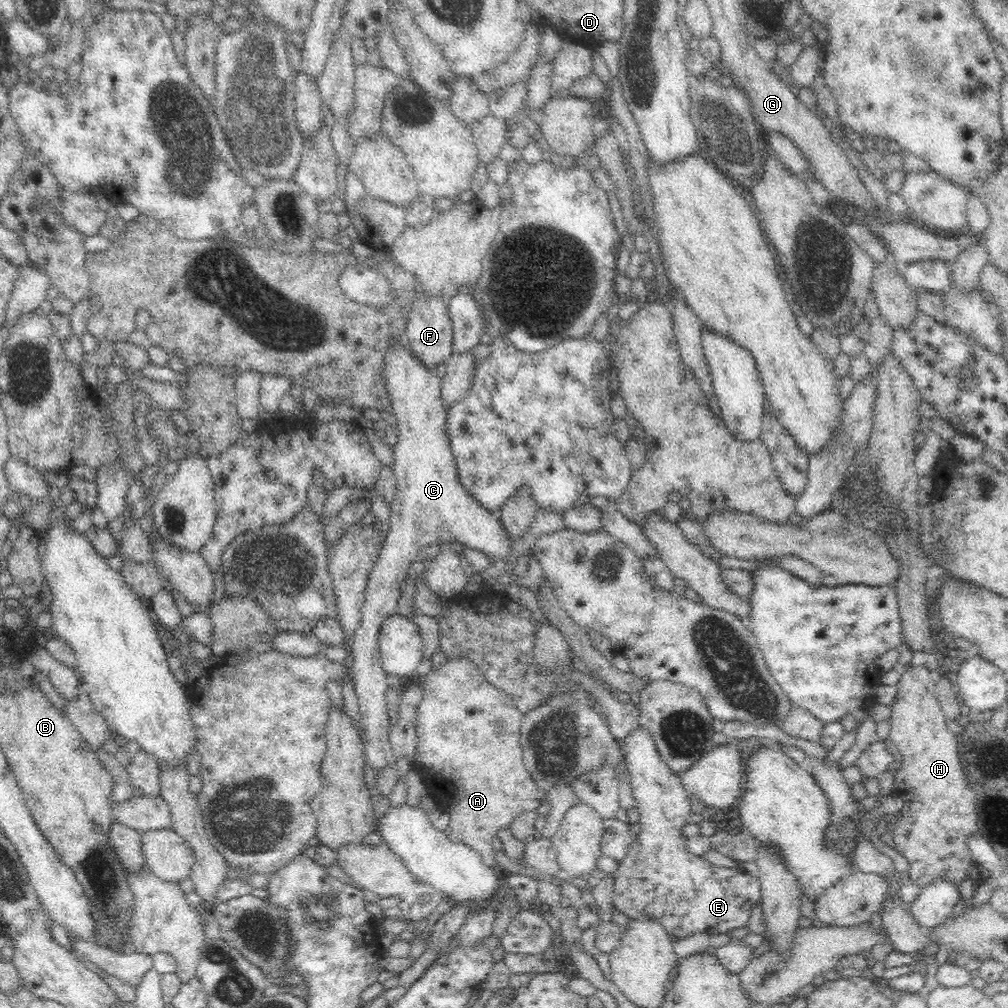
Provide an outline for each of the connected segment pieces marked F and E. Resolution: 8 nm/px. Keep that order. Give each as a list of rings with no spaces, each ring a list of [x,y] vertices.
[[[416,300],[410,310],[404,338],[416,358],[435,370],[452,352],[452,327],[448,308],[442,300]]]
[[[638,725],[622,742],[627,776],[630,778],[633,798],[640,811],[640,835],[632,843],[630,852],[619,862],[614,879],[613,905],[615,910],[629,919],[651,916],[659,920],[668,934],[676,938],[704,932],[712,935],[724,934],[734,928],[748,926],[752,911],[760,906],[761,885],[758,877],[748,875],[741,868],[725,869],[710,865],[703,856],[696,856],[686,848],[687,839],[682,834],[686,818],[693,812],[688,793],[682,787],[677,773],[661,759],[652,733]]]

